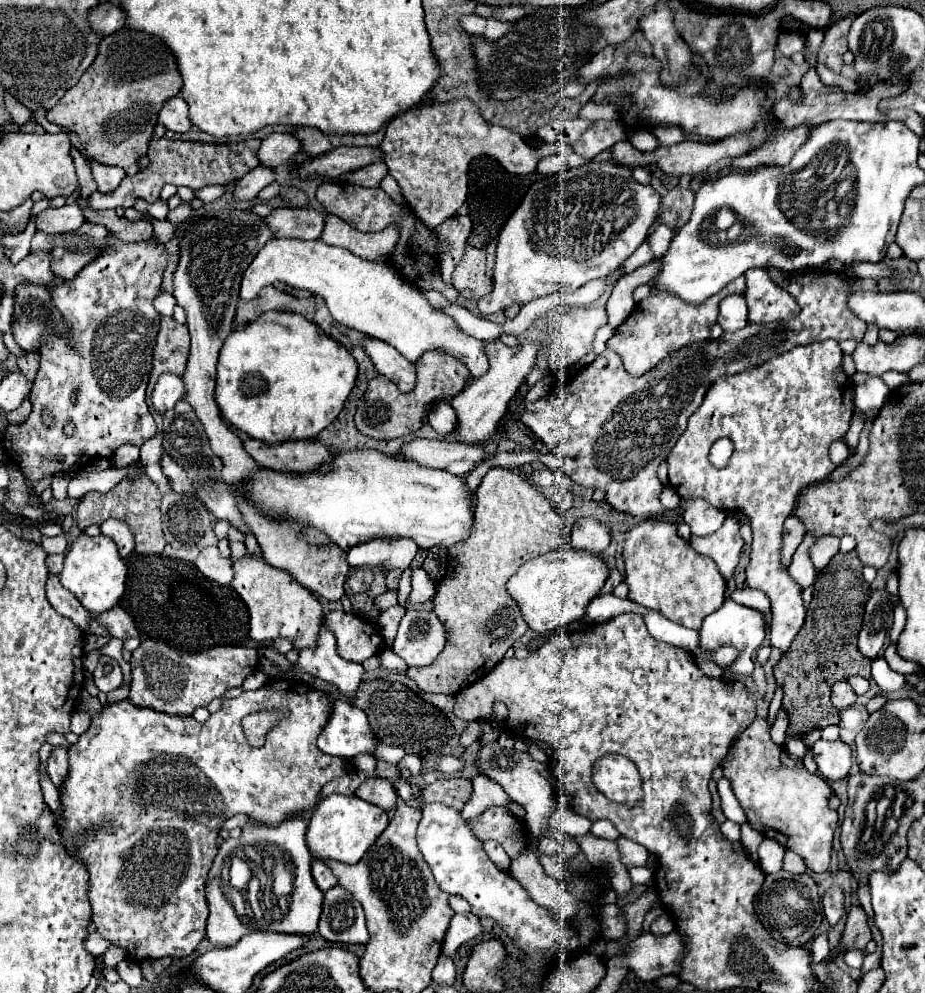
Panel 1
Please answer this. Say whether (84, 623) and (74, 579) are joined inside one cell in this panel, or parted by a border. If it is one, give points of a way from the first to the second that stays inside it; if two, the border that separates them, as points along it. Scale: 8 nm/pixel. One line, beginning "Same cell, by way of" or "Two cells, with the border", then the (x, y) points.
Two cells, with the border (59, 575), (62, 585), (68, 591), (71, 591), (75, 598), (94, 615)

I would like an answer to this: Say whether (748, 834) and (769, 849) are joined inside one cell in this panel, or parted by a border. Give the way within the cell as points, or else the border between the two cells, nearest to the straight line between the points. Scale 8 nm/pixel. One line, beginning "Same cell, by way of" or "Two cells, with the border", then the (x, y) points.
Two cells, with the border (757, 863), (759, 861), (759, 857), (757, 854), (758, 847), (766, 837)

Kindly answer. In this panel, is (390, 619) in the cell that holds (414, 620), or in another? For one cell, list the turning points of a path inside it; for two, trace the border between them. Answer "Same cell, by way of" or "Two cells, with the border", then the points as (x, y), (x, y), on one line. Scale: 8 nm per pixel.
Two cells, with the border (392, 645), (395, 641), (400, 621), (402, 620), (402, 617), (404, 617), (405, 612), (409, 610)

